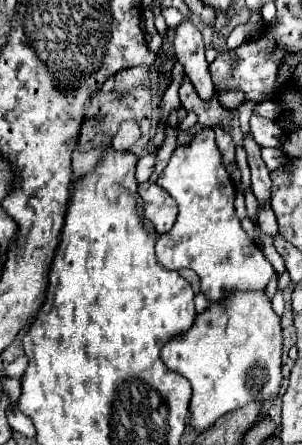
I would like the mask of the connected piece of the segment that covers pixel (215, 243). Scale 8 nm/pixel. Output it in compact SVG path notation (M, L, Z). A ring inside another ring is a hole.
M200 129L194 133L190 143L176 147L166 169L158 177L158 185L168 195L172 195L180 207L174 227L156 241L156 259L162 267L170 271L178 271L182 267L196 271L202 293L210 303L222 303L232 293L232 289L266 289L276 271L260 247L246 235L240 219L236 217L236 189L224 167L214 131Z

